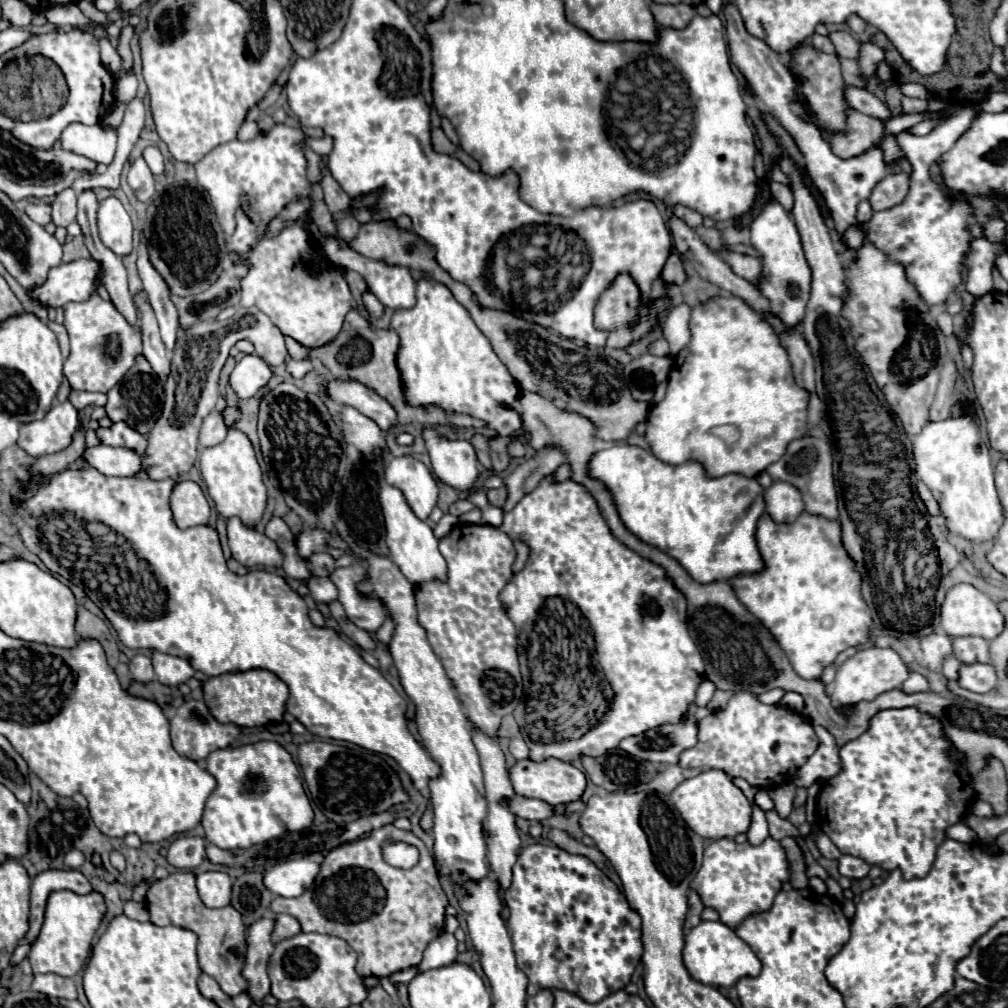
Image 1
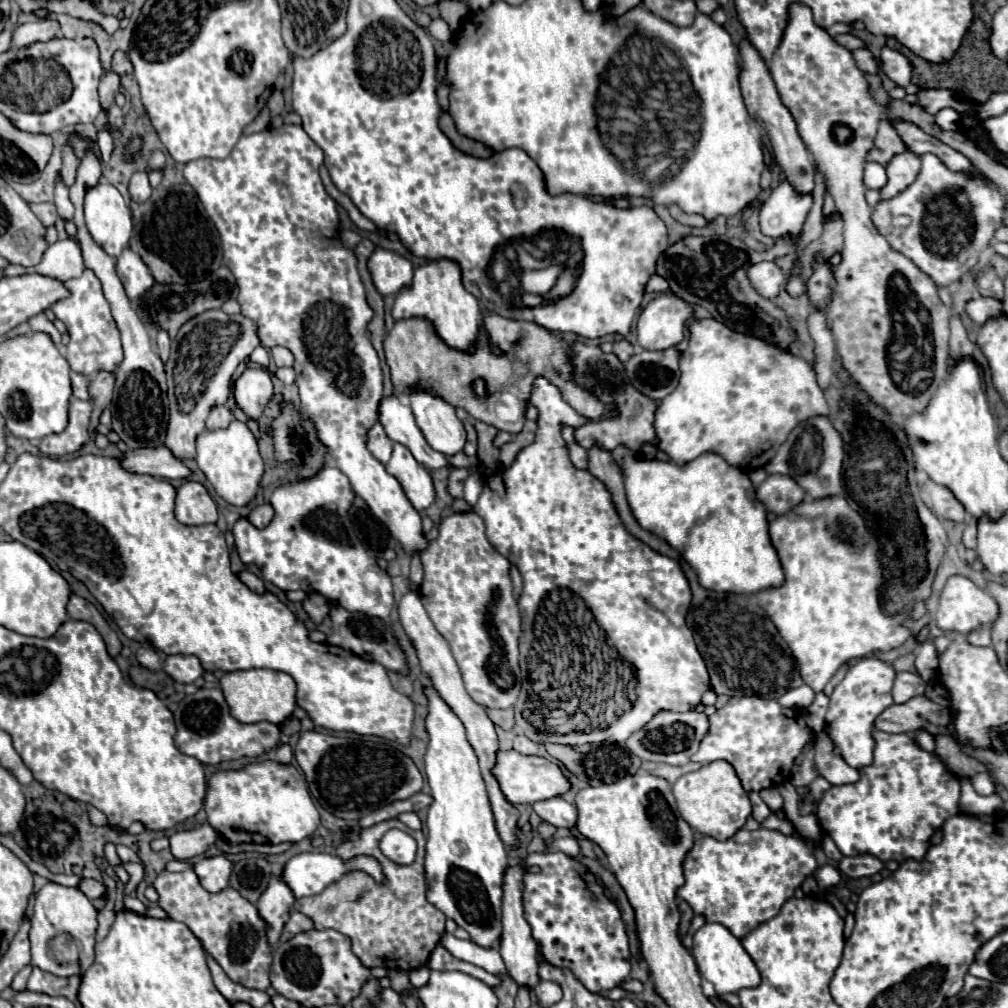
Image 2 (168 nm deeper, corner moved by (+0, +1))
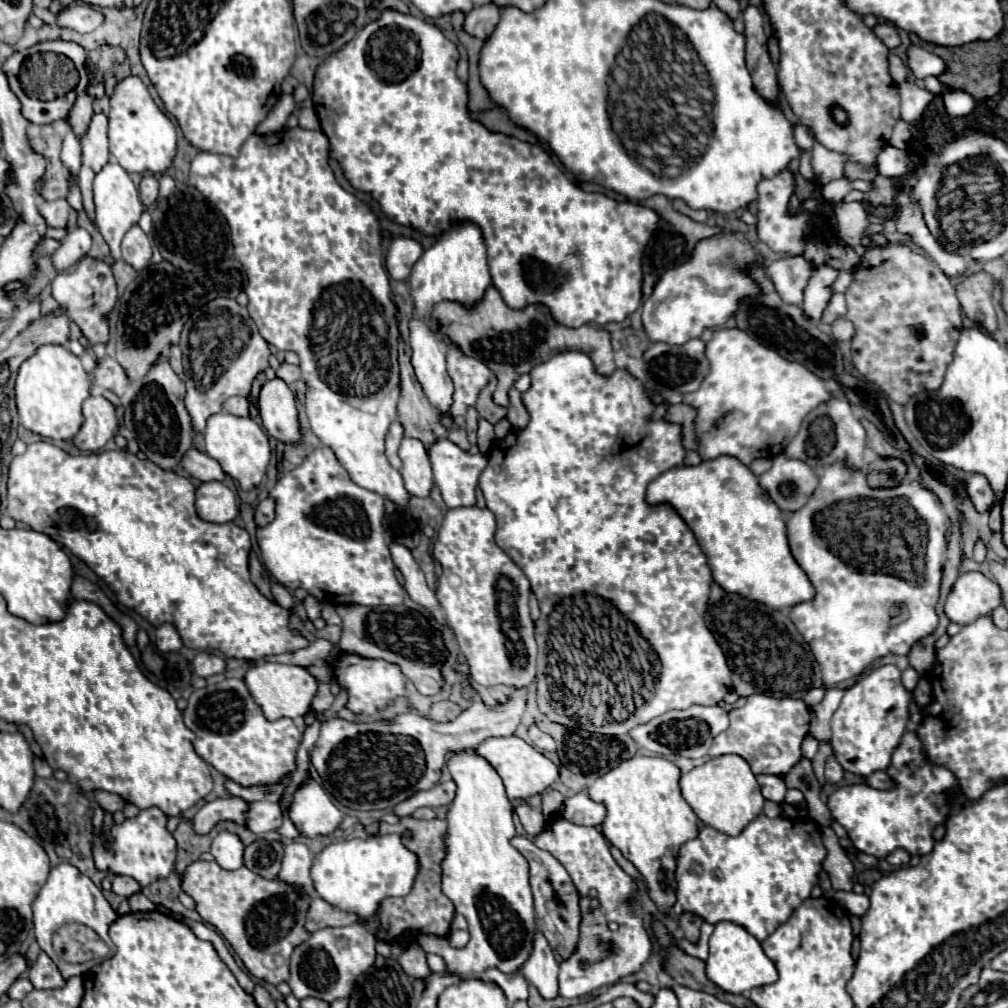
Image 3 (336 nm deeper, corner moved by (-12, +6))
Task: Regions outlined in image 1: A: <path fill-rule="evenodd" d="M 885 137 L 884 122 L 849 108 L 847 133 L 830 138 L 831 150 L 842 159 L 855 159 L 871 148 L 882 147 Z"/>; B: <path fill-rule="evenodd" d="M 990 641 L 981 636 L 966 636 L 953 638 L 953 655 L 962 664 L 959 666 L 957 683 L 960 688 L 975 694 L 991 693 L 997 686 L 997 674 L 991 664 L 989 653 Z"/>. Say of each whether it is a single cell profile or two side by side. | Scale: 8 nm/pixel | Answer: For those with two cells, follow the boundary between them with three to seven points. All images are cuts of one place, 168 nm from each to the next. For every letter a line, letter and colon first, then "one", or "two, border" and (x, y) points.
A: one
B: two, border (990, 663), (977, 660), (962, 664)

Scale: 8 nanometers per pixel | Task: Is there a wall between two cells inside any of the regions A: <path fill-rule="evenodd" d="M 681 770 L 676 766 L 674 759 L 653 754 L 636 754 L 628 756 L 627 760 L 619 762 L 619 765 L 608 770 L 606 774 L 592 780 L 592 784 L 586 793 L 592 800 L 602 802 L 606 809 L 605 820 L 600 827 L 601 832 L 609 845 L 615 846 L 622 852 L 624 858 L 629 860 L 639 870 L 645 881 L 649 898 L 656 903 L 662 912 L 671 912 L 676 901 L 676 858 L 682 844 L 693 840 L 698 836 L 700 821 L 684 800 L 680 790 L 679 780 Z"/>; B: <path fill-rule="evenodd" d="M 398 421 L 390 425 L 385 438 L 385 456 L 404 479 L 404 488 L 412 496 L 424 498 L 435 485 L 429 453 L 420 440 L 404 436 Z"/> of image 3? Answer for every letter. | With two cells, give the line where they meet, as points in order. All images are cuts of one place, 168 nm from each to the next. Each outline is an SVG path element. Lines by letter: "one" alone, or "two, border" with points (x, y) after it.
A: one
B: two, border (404, 436), (400, 440), (397, 450), (401, 462), (400, 470)

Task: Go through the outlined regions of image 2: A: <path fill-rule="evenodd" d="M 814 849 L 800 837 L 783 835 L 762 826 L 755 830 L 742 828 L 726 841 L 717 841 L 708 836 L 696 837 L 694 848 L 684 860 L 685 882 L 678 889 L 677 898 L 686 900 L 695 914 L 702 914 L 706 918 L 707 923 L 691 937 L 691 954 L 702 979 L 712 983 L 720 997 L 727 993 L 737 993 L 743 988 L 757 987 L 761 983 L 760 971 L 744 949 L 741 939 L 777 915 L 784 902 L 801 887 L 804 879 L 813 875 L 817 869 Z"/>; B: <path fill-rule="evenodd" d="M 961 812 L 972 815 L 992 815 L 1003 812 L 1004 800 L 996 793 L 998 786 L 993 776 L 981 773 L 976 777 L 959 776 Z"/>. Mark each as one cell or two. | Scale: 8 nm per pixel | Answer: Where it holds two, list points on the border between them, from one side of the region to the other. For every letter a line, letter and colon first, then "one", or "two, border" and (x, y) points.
A: two, border (707, 922), (714, 921), (723, 924), (740, 940)
B: two, border (970, 778), (971, 785), (980, 795), (988, 795), (995, 792)

